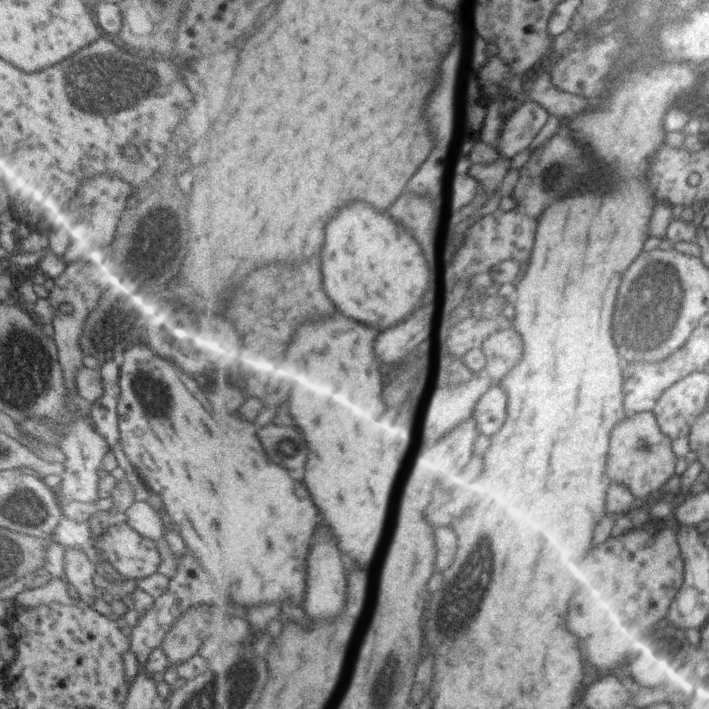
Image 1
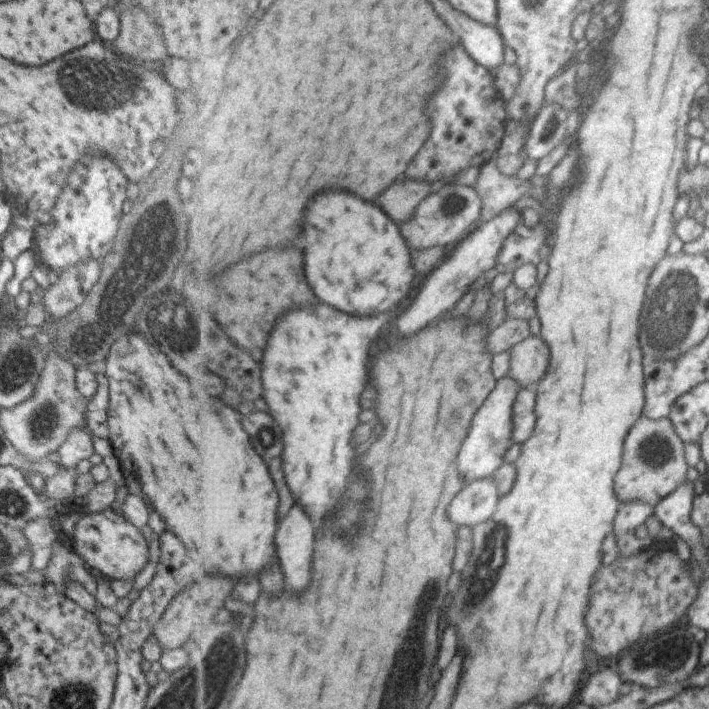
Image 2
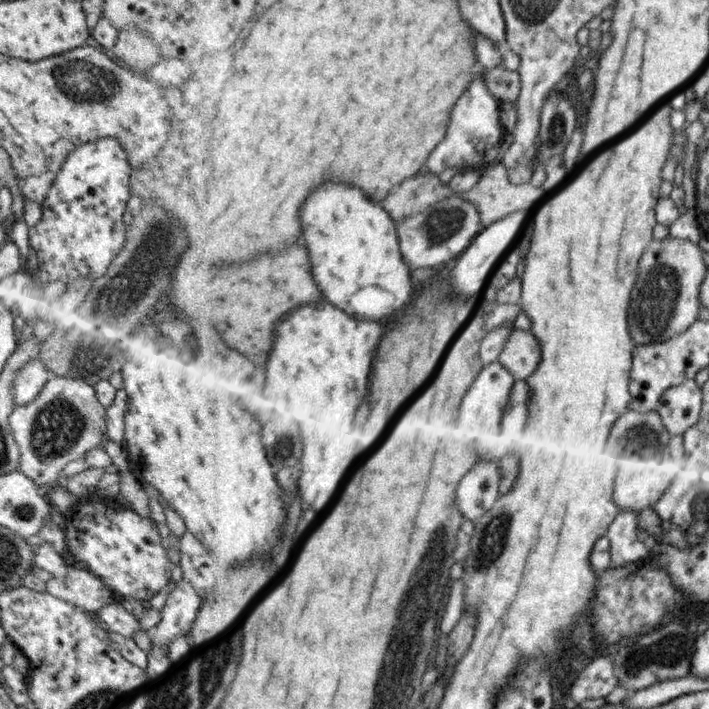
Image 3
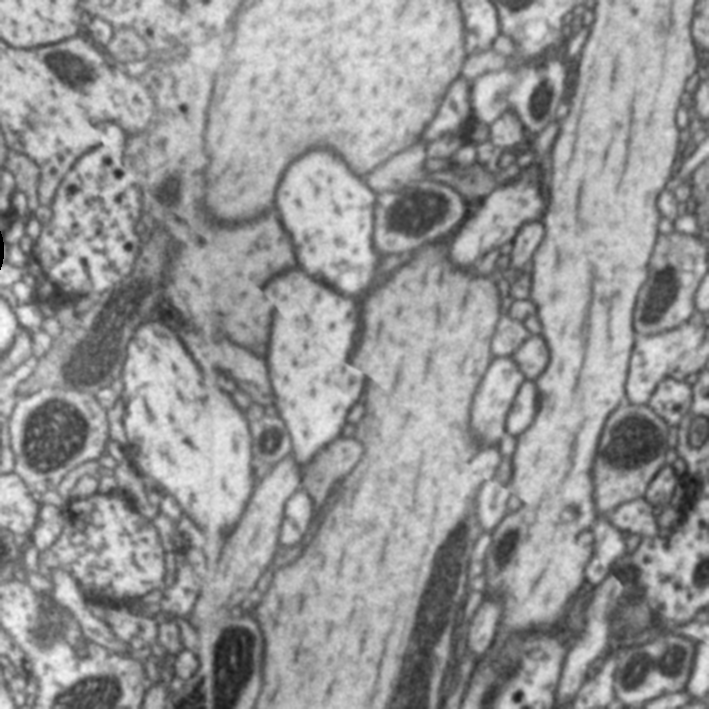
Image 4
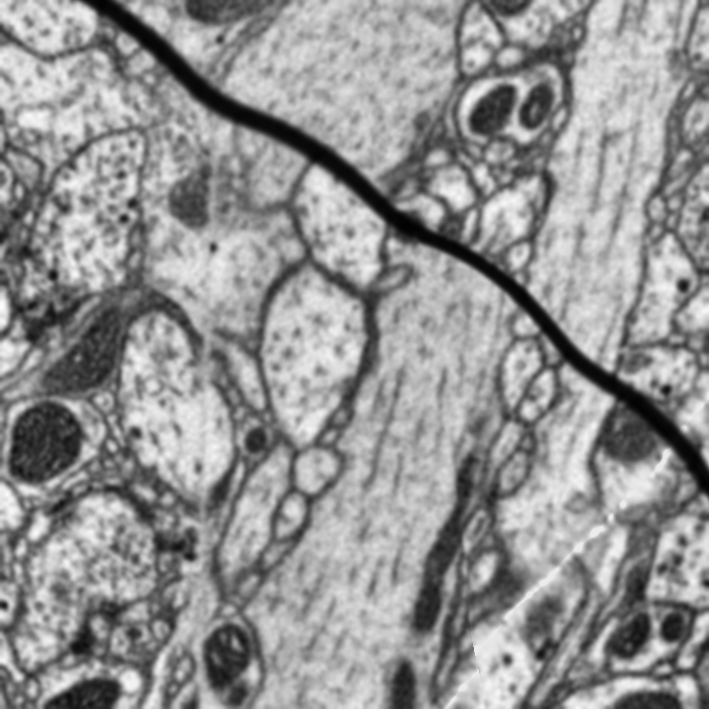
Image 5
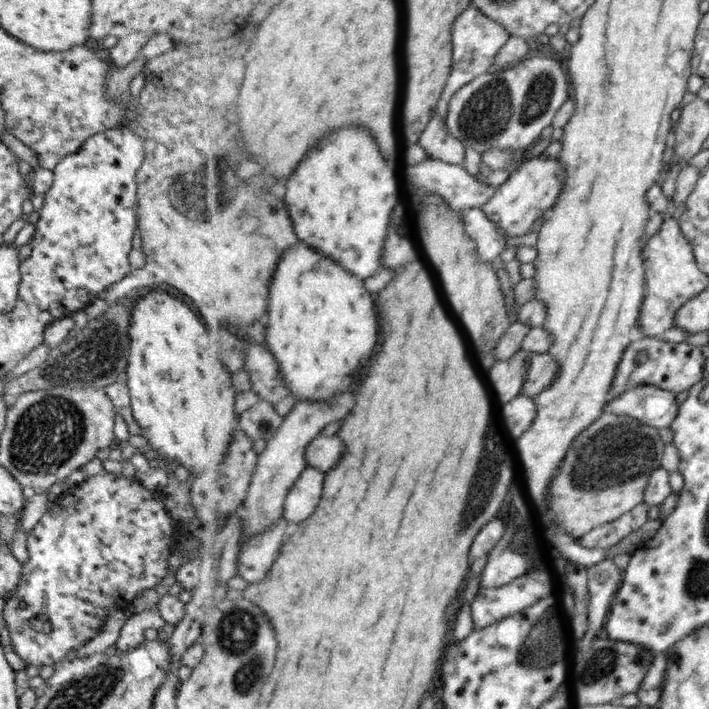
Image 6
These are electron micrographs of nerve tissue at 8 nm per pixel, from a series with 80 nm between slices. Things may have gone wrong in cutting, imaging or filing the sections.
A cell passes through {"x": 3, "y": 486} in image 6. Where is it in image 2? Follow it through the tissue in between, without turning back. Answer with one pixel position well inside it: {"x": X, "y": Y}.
{"x": 0, "y": 493}

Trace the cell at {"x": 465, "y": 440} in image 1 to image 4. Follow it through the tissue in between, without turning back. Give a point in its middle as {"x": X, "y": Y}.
{"x": 501, "y": 389}

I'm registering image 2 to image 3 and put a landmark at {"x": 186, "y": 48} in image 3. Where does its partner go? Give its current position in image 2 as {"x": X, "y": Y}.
{"x": 188, "y": 45}

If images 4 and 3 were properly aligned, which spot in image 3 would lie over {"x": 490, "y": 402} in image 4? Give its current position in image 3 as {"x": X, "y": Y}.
{"x": 485, "y": 402}

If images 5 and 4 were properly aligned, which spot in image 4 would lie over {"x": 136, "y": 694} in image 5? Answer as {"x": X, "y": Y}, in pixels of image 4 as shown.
{"x": 146, "y": 689}

